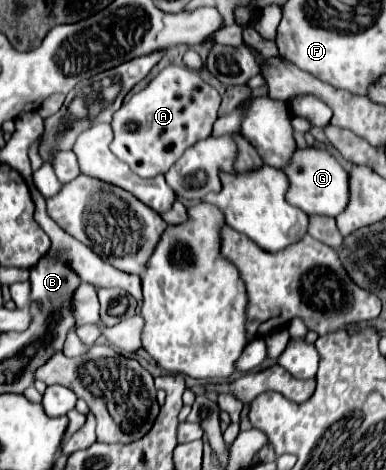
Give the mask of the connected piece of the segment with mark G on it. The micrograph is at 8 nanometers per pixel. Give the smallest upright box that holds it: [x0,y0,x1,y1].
[285,148,349,218]

